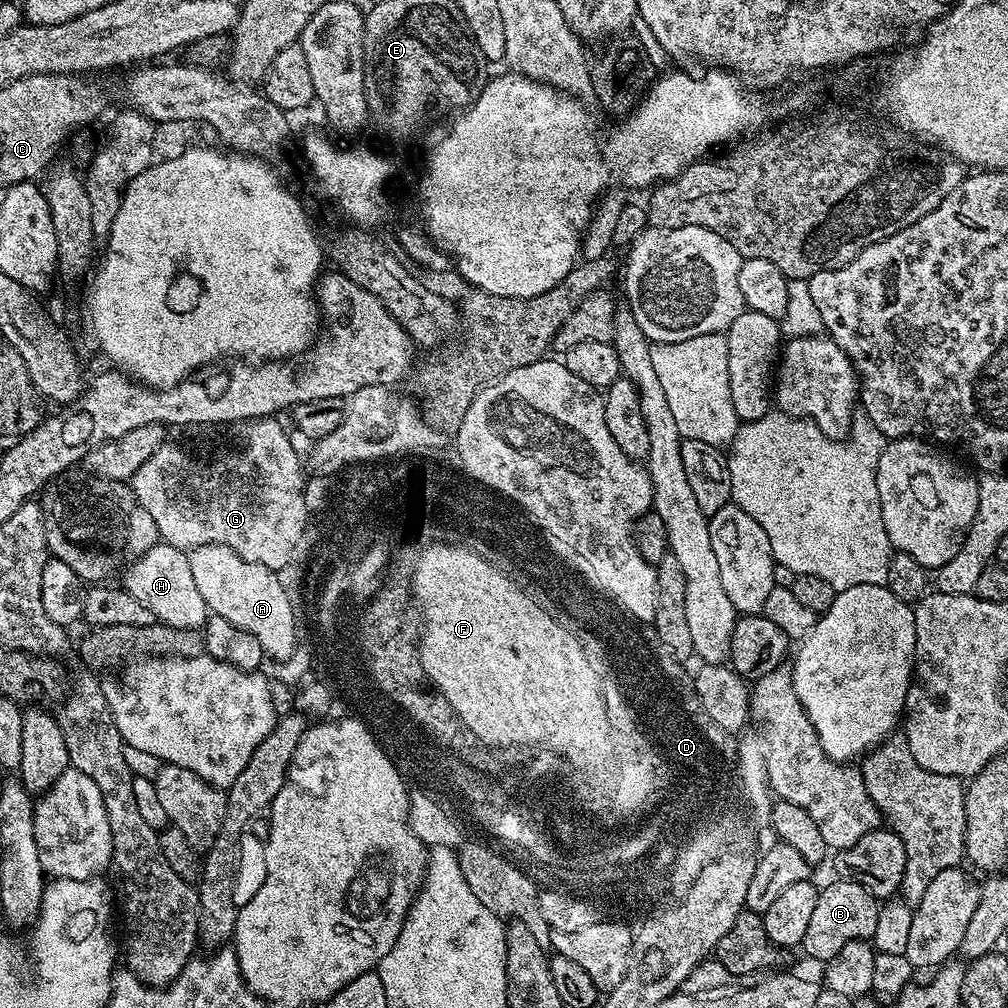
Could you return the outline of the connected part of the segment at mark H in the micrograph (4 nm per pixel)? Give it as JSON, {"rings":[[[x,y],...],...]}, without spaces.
{"rings":[[[158,543],[146,554],[132,561],[123,569],[122,586],[130,592],[142,606],[150,609],[150,614],[161,624],[169,624],[175,628],[203,629],[210,613],[206,602],[194,582],[194,573],[190,570],[188,552],[166,543]]]}

